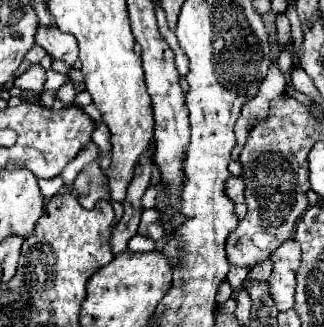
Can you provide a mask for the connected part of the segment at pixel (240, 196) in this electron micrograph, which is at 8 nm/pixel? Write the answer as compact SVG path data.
M230 176L226 180L226 194L232 202L244 202L244 180L240 176Z

